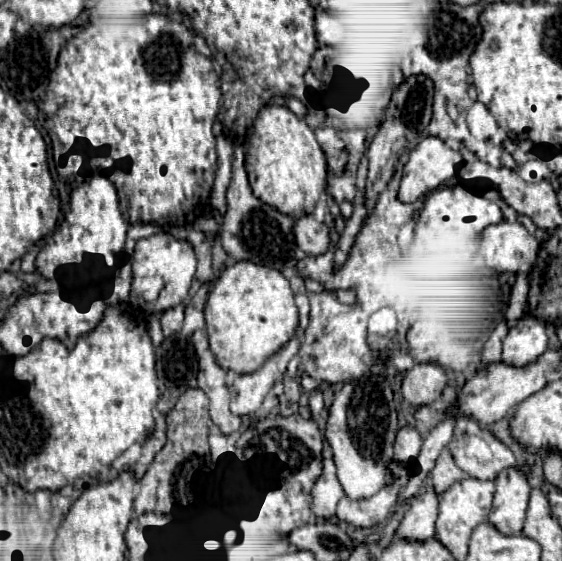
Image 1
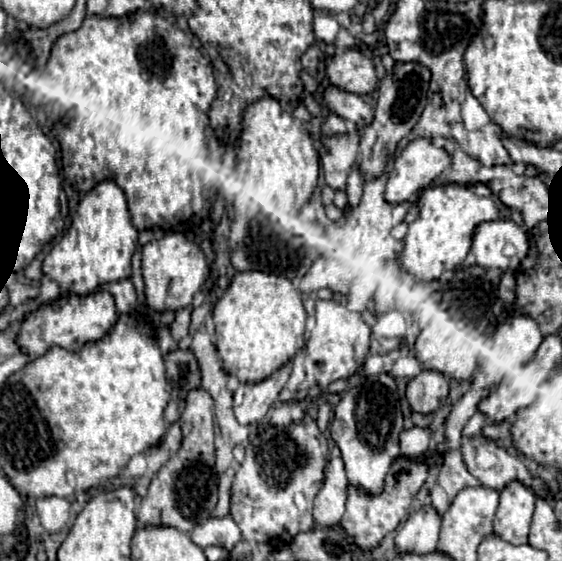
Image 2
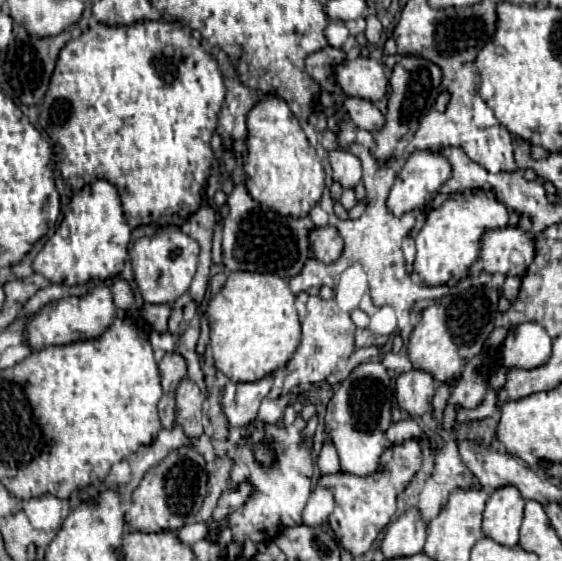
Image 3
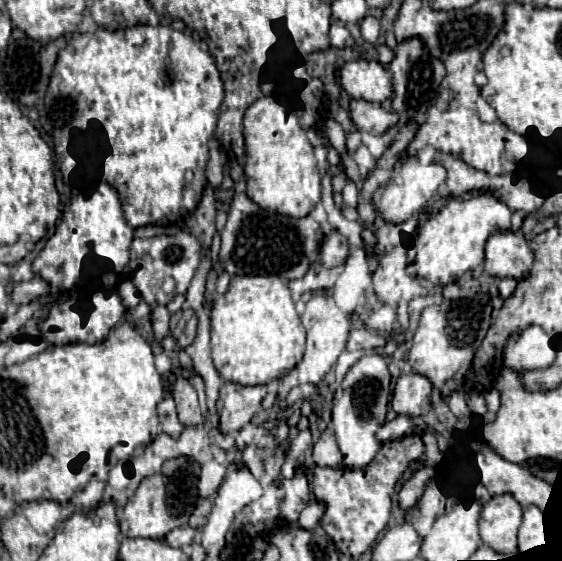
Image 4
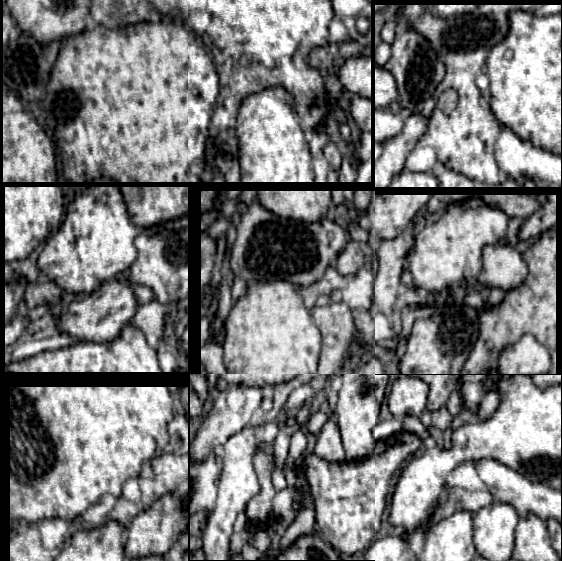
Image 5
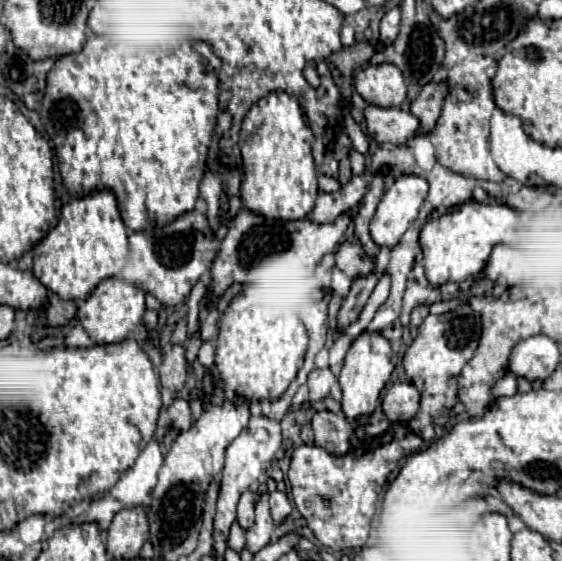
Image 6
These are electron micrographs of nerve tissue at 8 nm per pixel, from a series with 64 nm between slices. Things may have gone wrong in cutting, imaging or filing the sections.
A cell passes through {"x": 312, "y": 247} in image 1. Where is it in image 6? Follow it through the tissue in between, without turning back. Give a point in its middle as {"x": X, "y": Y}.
{"x": 352, "y": 260}

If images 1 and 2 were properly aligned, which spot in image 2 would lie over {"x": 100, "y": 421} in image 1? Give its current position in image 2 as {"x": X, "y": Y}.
{"x": 108, "y": 426}

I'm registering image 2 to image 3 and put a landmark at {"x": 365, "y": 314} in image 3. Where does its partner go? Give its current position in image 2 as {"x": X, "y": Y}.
{"x": 373, "y": 318}

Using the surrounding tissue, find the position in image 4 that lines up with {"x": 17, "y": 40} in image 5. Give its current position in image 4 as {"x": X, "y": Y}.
{"x": 15, "y": 45}

